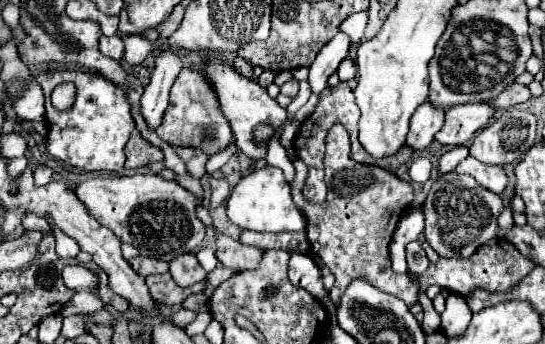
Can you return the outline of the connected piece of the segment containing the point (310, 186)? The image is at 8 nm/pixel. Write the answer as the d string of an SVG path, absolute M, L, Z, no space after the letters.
M346 80L346 82L340 82L338 86L326 86L326 90L320 94L320 102L316 106L316 110L312 112L312 116L308 116L304 120L304 126L300 126L300 134L296 136L296 142L294 142L294 150L298 154L298 158L304 160L304 164L308 166L308 180L306 180L306 186L304 186L304 196L308 200L314 200L314 202L322 202L326 194L322 194L322 188L318 186L324 186L324 166L322 166L322 158L324 158L324 136L328 132L328 128L336 122L344 124L350 132L351 140L351 158L354 158L356 162L364 162L364 164L376 164L378 168L384 168L384 170L398 170L400 164L408 162L412 152L408 152L408 148L400 148L400 154L394 154L392 158L384 158L384 160L374 160L374 158L368 158L368 154L364 154L364 148L360 146L358 142L358 118L360 118L360 112L356 112L356 102L354 102L354 88L356 88L356 80Z

